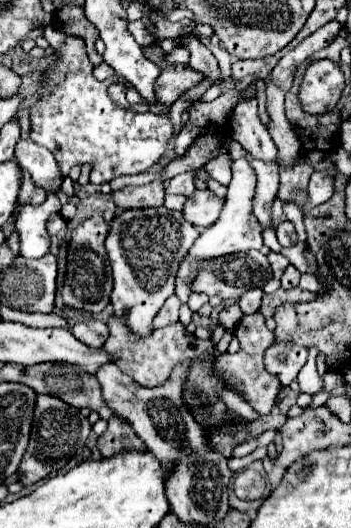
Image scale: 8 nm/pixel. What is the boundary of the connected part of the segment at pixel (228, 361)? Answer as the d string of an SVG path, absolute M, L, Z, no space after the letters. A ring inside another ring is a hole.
M258 311L253 315L242 317L238 326L235 327L235 335L241 341L241 349L235 355L229 355L229 353L221 355L215 361L215 373L219 377L225 377L227 379L225 383L231 383L259 415L267 415L271 411L271 407L275 405L277 393L281 391L279 379L275 375L267 373L263 367L263 351L274 343L274 332L267 329L265 317Z

